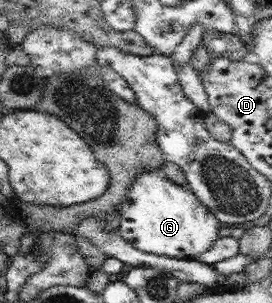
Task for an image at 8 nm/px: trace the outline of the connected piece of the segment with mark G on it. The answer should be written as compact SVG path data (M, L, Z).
M156 169L156 172L138 174L138 178L130 185L128 196L122 200L122 204L118 204L116 216L120 221L116 232L122 239L126 239L126 243L130 243L139 251L167 255L176 259L194 260L199 255L208 252L208 249L212 248L214 242L219 239L218 231L222 227L222 223L218 222L209 210L206 210L188 185L176 185L161 169Z

